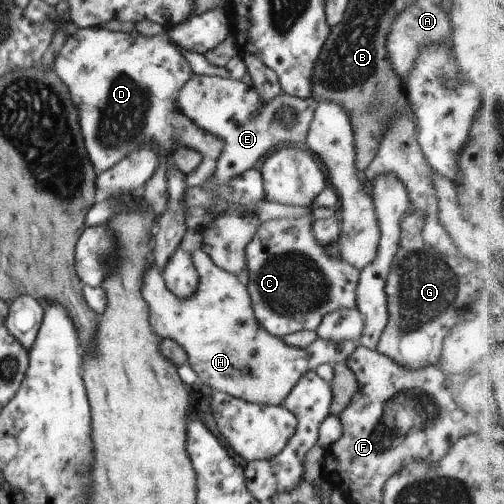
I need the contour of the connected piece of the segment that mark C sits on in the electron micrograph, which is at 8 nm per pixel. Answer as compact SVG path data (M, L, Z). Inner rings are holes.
M313 217L275 218L262 221L246 246L244 283L256 322L272 334L283 337L300 330L316 330L326 314L356 304L359 270L326 252L312 232Z

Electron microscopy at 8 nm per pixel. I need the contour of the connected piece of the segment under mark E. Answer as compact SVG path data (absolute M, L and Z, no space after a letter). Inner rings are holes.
M194 75L180 89L177 103L181 112L186 115L198 128L222 138L224 150L216 162L216 170L212 178L202 188L216 188L230 182L246 170L254 169L257 162L268 156L283 145L305 146L305 140L316 112L318 101L314 98L296 98L284 92L279 92L268 104L262 104L260 92L247 79L236 80L221 76ZM280 108L292 108L296 112L294 124L284 124L276 112Z

